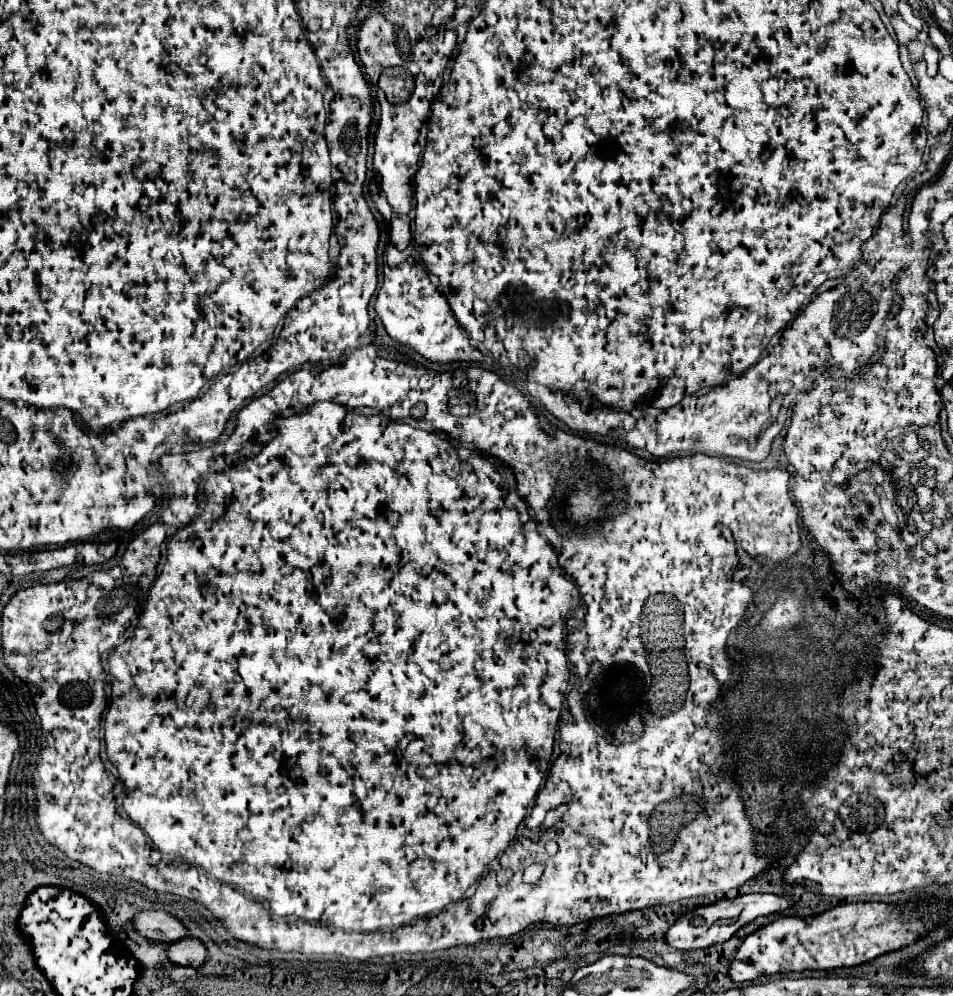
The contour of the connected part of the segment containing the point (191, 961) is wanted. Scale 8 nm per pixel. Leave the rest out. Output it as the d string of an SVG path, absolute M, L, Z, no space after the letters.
M184 938L184 940L178 940L178 942L174 942L170 946L168 956L170 956L170 960L174 960L180 966L194 966L194 968L198 968L198 966L202 966L206 962L208 950L206 950L202 940L198 940L198 938Z

